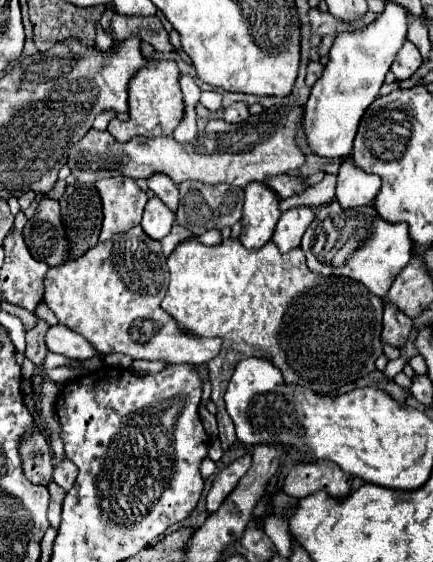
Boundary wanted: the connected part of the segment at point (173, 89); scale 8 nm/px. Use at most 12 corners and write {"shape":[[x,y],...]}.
{"shape":[[148,60],[128,82],[120,142],[172,136],[184,116],[174,60]]}

